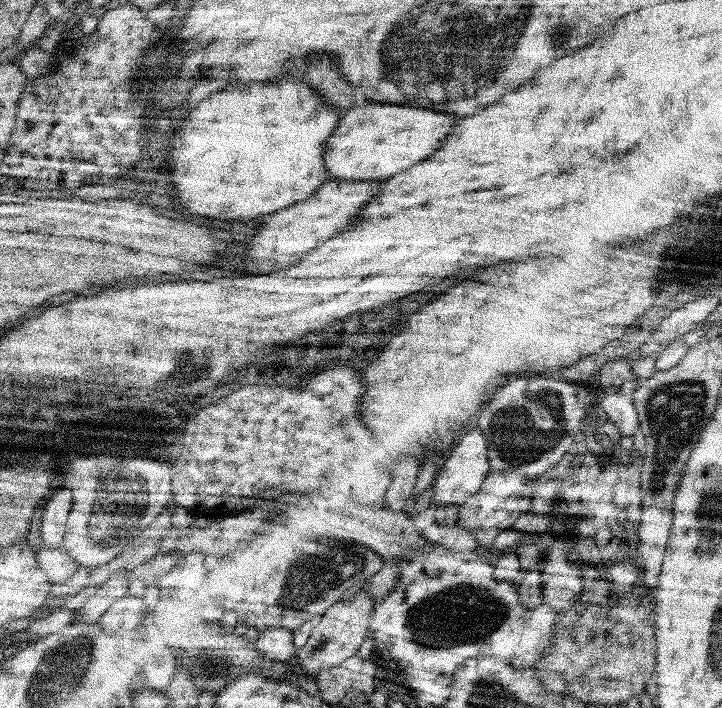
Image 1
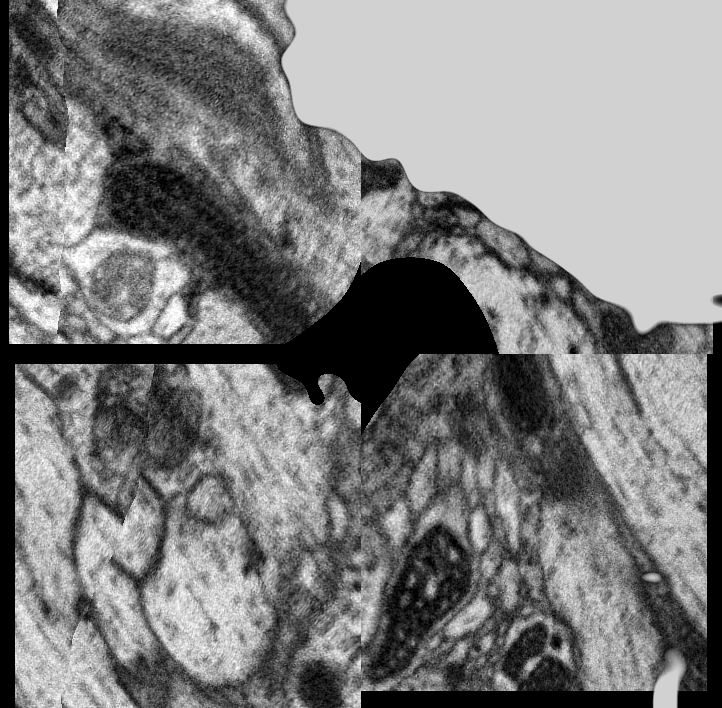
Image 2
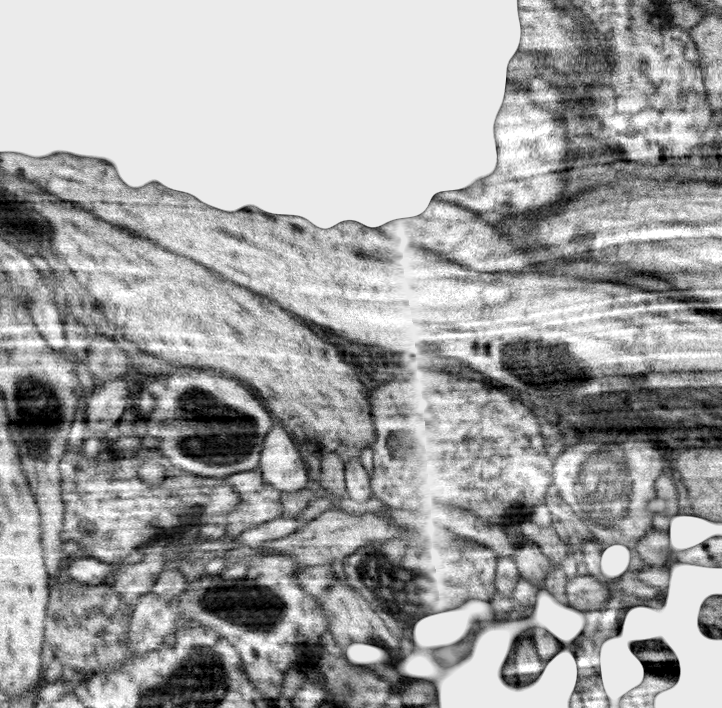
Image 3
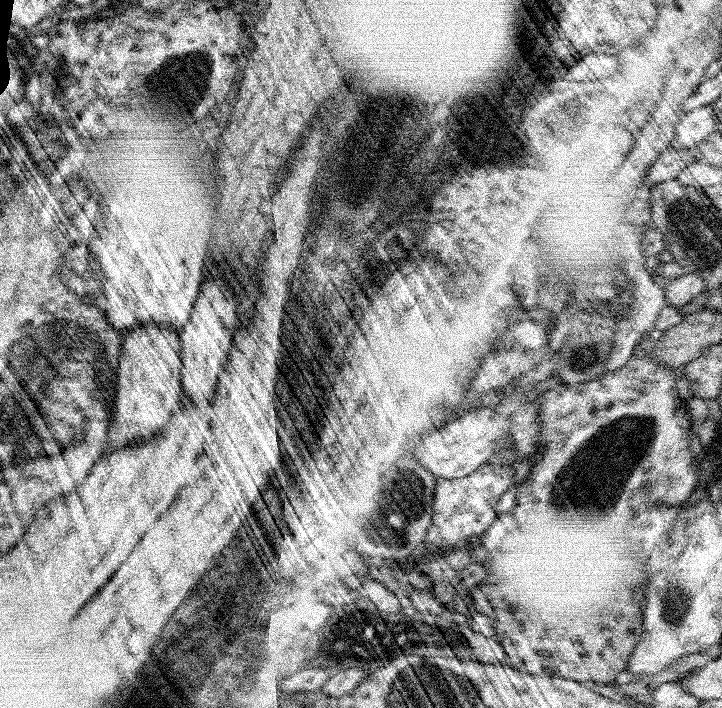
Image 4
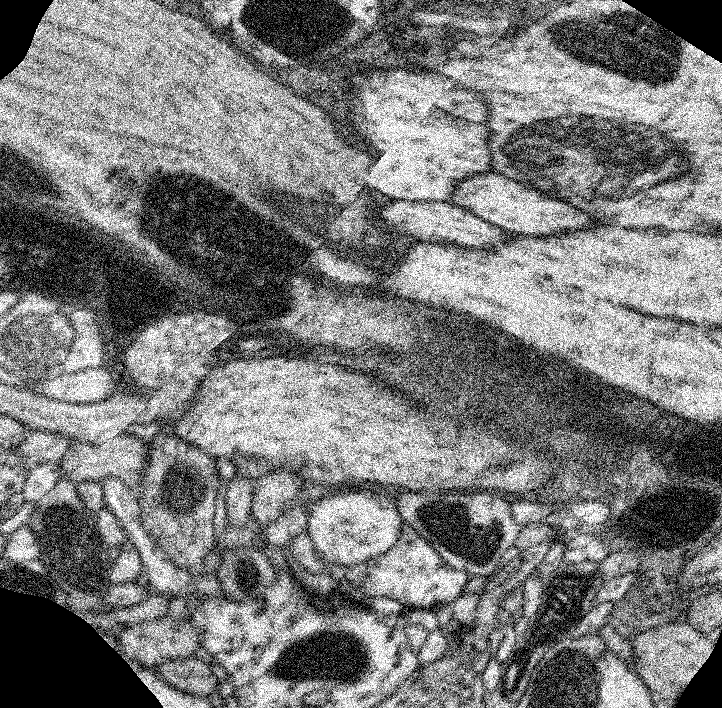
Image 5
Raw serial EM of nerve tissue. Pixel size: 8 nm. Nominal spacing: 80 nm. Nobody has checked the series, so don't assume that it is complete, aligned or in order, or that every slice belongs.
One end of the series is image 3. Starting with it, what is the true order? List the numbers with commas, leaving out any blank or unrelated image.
3, 1, 2, 4, 5

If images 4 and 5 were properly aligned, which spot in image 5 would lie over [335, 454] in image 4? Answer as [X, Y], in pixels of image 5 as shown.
[440, 424]

